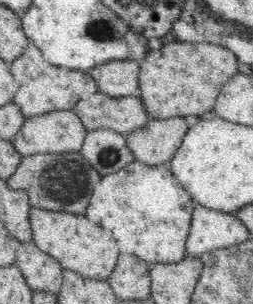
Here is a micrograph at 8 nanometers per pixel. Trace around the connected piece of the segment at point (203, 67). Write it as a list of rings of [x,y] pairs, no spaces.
[[[175,41],[163,45],[159,50],[147,52],[147,56],[139,61],[139,98],[143,99],[143,105],[147,113],[157,119],[169,119],[173,117],[196,116],[198,118],[211,115],[216,104],[217,96],[222,86],[231,80],[231,76],[237,74],[237,56],[223,44],[199,43],[199,62],[183,62],[183,42]]]

